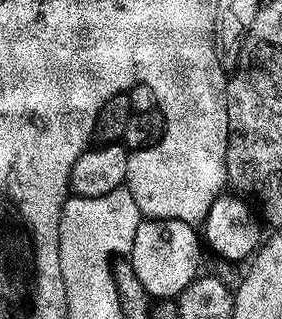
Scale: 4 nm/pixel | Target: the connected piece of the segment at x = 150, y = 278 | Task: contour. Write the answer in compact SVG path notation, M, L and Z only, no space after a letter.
M144 218L136 228L128 259L136 278L143 283L151 299L172 300L197 279L200 250L202 244L193 225L180 219Z

